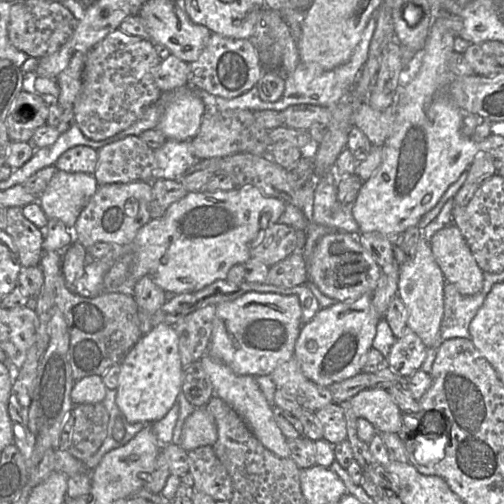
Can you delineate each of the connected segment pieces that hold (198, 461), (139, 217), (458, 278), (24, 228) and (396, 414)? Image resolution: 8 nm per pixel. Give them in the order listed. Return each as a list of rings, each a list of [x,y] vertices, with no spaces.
[[[201,446],[187,454],[194,491],[208,494],[215,501],[230,501],[233,496],[232,480],[216,456],[213,446]]]
[[[133,181],[99,185],[73,227],[74,241],[80,242],[85,248],[96,242],[121,246],[130,244],[140,228],[151,220],[149,211],[151,199],[152,182]]]
[[[450,224],[438,230],[430,240],[430,248],[446,282],[453,284],[461,295],[477,294],[483,287],[483,271],[475,261],[460,229]]]
[[[21,207],[6,209],[7,226],[5,232],[10,235],[15,244],[22,267],[37,266],[44,252],[42,243],[44,230],[28,220]]]
[[[366,388],[349,399],[357,418],[367,419],[377,433],[398,433],[402,427],[402,411],[383,388]]]

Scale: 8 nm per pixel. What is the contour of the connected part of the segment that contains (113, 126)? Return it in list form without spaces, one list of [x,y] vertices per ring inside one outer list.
[[[118,28],[106,35],[88,52],[81,90],[73,105],[76,124],[88,139],[100,141],[125,130],[139,120],[160,98],[162,91],[156,85],[155,75],[162,60],[154,45],[150,39],[127,34]]]

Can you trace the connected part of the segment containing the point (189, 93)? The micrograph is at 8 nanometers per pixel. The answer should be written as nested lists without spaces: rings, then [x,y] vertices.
[[[192,89],[176,90],[175,96],[175,100],[167,106],[156,128],[162,131],[167,139],[192,140],[199,131],[205,104]]]

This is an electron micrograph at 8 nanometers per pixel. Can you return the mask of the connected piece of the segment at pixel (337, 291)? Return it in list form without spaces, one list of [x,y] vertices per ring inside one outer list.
[[[346,232],[324,235],[307,262],[308,279],[329,298],[338,302],[351,301],[363,294],[372,294],[377,287],[381,270],[356,236]]]

